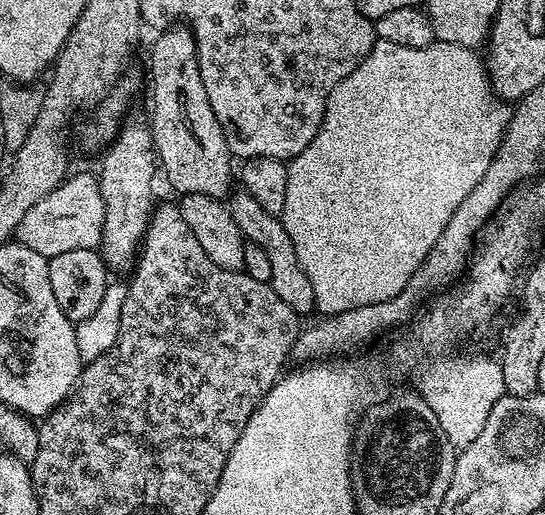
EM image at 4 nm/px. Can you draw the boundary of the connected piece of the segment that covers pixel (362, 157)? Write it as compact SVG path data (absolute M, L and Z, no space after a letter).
M437 39L428 47L400 47L400 43L375 40L372 51L368 51L365 59L328 95L322 122L308 147L297 153L286 166L288 192L284 195L284 207L280 214L282 226L292 238L296 259L300 267L304 267L304 275L308 275L308 283L312 283L314 308L319 314L343 313L377 301L390 301L404 291L444 227L448 227L448 219L452 219L456 207L460 207L460 203L468 197L468 191L472 191L488 169L488 163L494 158L506 133L511 112L507 102L495 97L490 87L490 74L486 71L483 58L475 50Z

